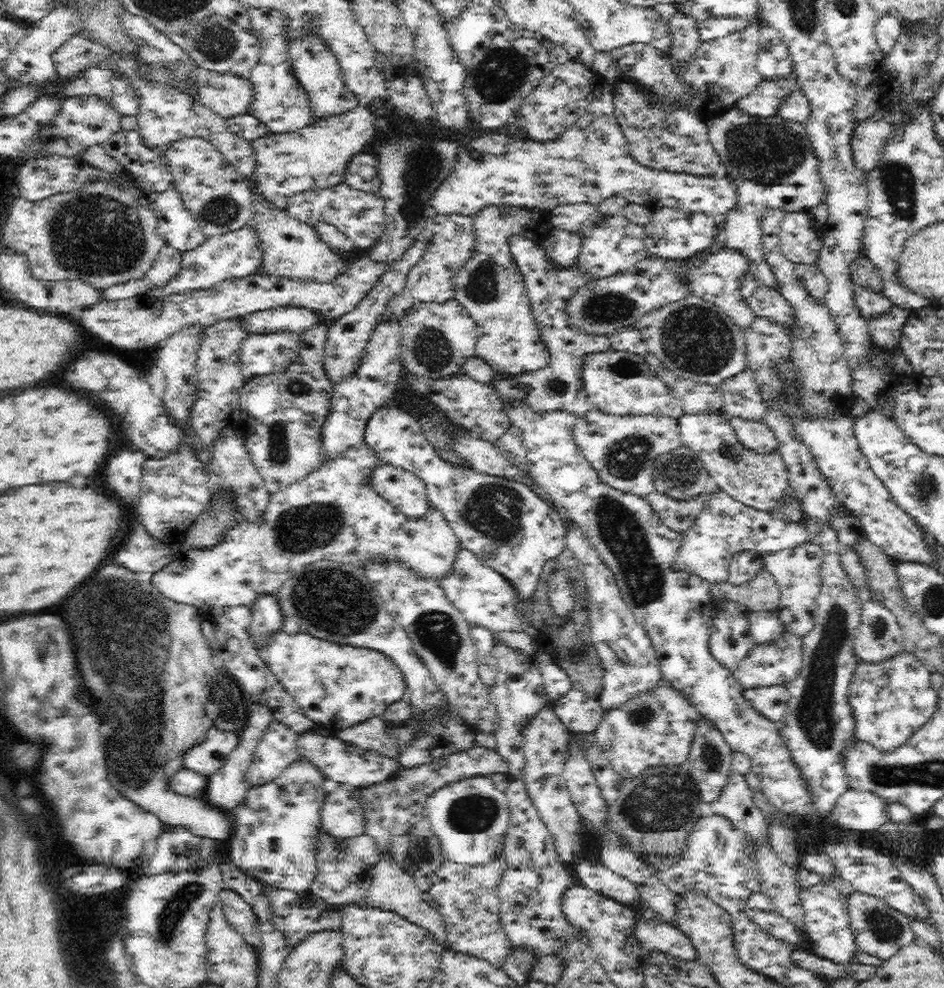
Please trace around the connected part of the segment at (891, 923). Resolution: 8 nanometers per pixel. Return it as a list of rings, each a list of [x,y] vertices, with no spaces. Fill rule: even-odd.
[[[855,891],[848,898],[852,928],[857,936],[858,946],[872,956],[887,960],[892,958],[903,946],[915,940],[908,916],[888,906],[882,899]]]

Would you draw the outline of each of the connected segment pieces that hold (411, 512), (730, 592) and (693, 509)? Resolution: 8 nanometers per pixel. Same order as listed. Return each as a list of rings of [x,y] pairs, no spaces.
[[[386,463],[373,474],[373,485],[405,516],[422,518],[428,511],[424,481],[404,469]]]
[[[764,568],[750,582],[733,586],[728,582],[715,584],[710,582],[712,598],[739,602],[746,605],[752,612],[761,610],[777,610],[781,592],[773,575]]]
[[[654,490],[648,492],[644,498],[647,504],[652,506],[656,516],[668,527],[677,533],[683,533],[688,530],[694,522],[696,515],[700,513],[707,496],[696,497],[689,501],[681,501],[659,493]]]

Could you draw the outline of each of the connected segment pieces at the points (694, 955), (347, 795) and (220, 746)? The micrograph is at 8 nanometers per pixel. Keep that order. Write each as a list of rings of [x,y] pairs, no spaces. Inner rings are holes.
[[[644,919],[639,920],[635,935],[643,946],[653,952],[661,948],[664,952],[683,958],[684,960],[697,961],[699,952],[696,950],[691,938],[686,936],[676,925],[669,923],[652,923]]]
[[[342,783],[342,786],[333,787],[331,795],[323,802],[323,807],[321,810],[321,824],[323,825],[323,828],[325,828],[325,830],[327,830],[328,832],[331,832],[334,836],[337,836],[338,839],[346,839],[349,838],[348,836],[358,836],[358,834],[364,834],[364,821],[362,821],[362,815],[360,815],[360,809],[356,807],[356,799],[354,799],[354,795],[352,795],[352,791],[350,791],[350,789],[355,788],[350,788],[348,785],[345,786],[344,783]]]
[[[212,728],[204,742],[185,754],[184,766],[204,776],[214,776],[226,766],[227,758],[240,746],[240,740],[235,733]]]

